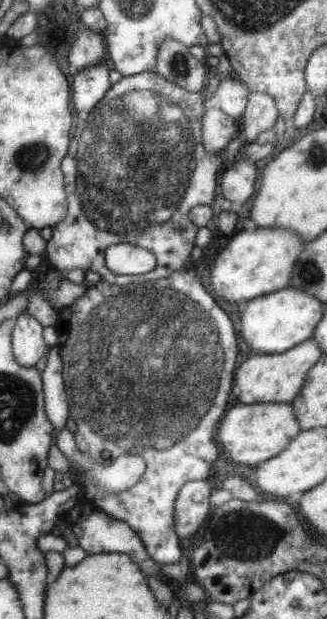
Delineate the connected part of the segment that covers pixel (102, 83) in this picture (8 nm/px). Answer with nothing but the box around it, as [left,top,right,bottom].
[71,62,113,115]

